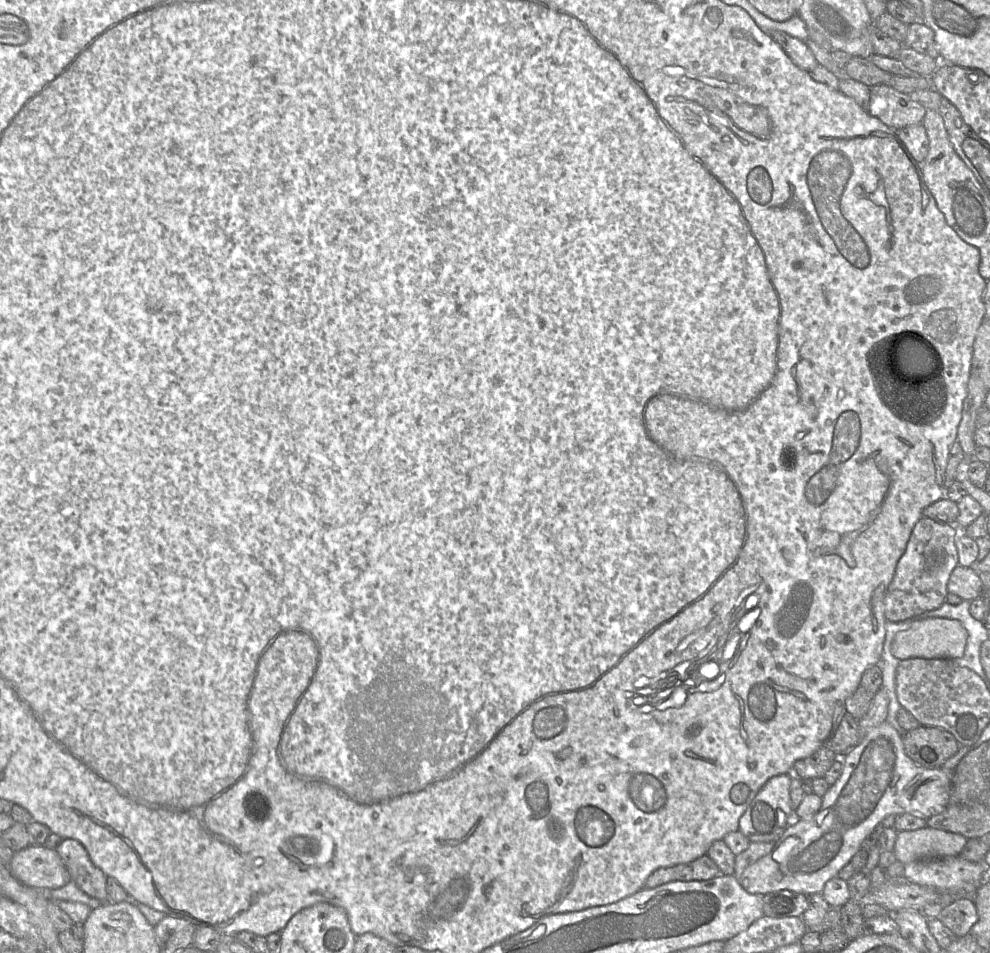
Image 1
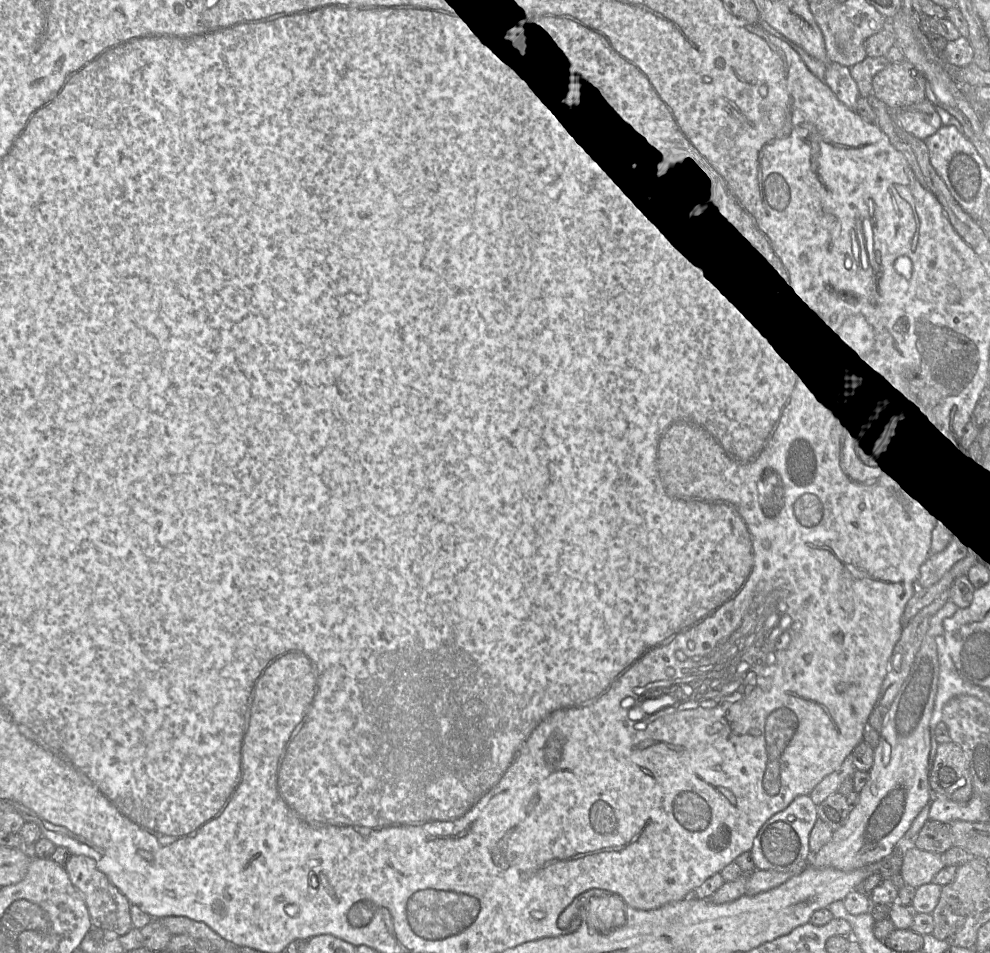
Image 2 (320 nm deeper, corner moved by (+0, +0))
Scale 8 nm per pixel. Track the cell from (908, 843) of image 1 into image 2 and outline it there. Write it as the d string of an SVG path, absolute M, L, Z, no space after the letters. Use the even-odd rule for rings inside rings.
M913 843L905 846L901 874L906 884L918 888L930 883L944 867L941 854L920 850Z

